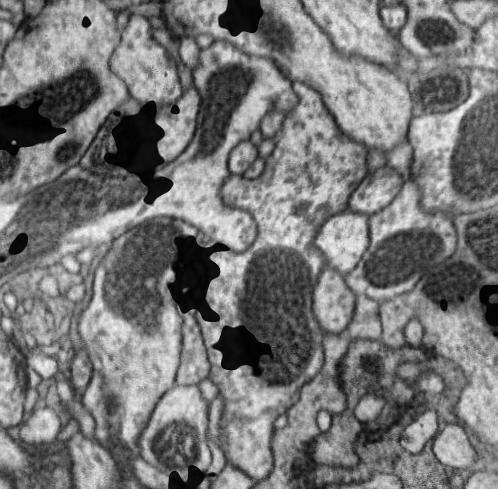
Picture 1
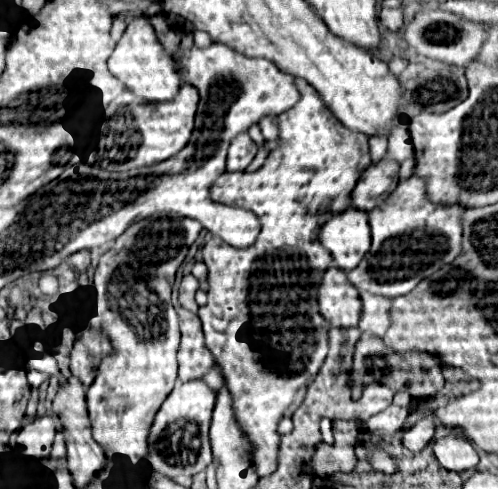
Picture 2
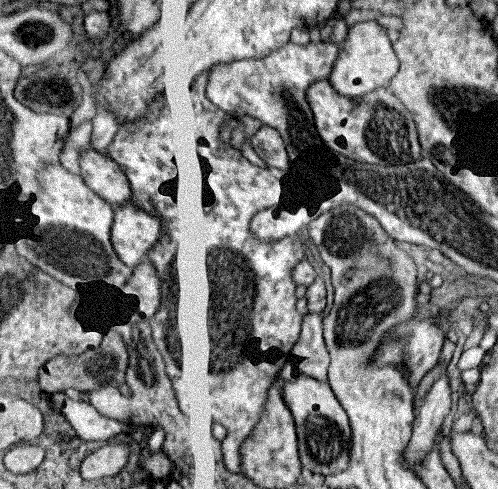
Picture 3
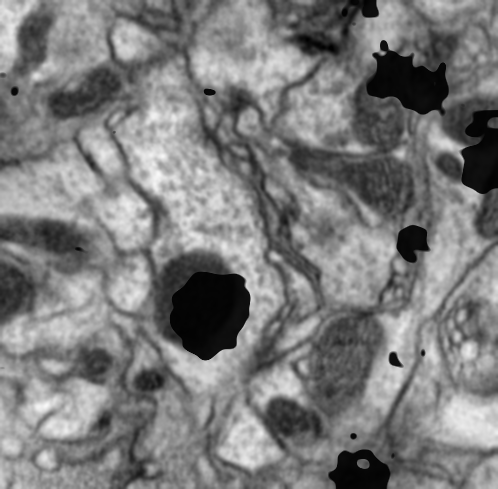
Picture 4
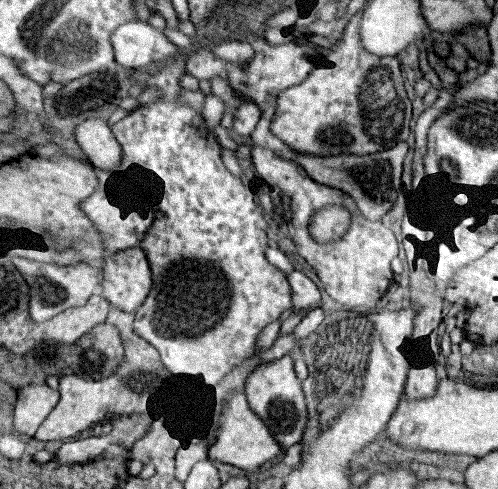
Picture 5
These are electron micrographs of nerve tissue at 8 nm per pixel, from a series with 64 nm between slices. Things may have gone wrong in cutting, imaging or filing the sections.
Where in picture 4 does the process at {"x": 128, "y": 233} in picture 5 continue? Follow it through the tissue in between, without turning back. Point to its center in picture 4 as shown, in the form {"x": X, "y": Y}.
{"x": 124, "y": 211}

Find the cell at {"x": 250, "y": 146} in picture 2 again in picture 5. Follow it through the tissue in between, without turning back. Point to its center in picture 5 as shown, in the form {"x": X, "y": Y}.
{"x": 247, "y": 118}

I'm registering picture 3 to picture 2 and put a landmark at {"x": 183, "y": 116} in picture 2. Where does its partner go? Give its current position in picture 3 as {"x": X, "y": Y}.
{"x": 326, "y": 116}

